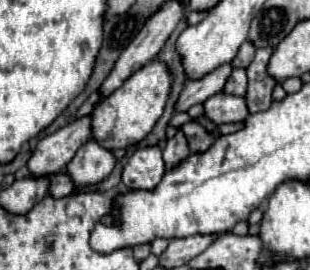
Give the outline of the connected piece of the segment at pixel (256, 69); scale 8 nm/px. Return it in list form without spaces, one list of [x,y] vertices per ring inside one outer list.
[[[271,46],[259,48],[255,54],[255,60],[247,66],[247,78],[249,78],[249,88],[245,94],[249,112],[261,112],[271,106],[271,92],[279,84],[271,74],[267,74],[267,62],[273,54]]]

